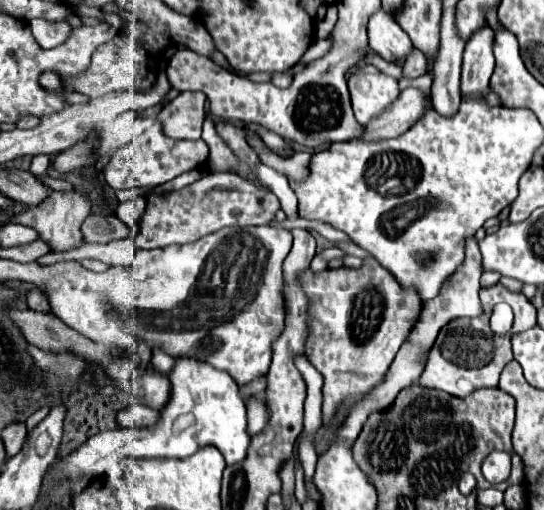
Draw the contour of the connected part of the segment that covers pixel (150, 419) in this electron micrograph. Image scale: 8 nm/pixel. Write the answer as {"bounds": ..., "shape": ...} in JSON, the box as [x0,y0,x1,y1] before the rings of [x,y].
{"bounds":[117,403,159,427],"shape":[[[131,403],[117,413],[117,423],[121,427],[149,427],[159,419],[159,413],[143,403]]]}

